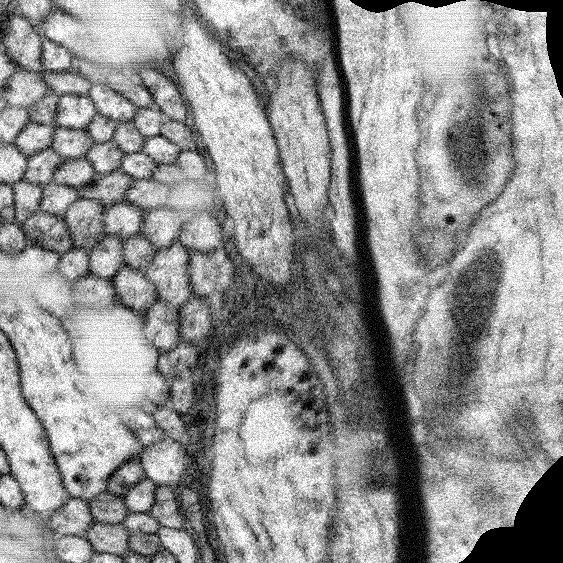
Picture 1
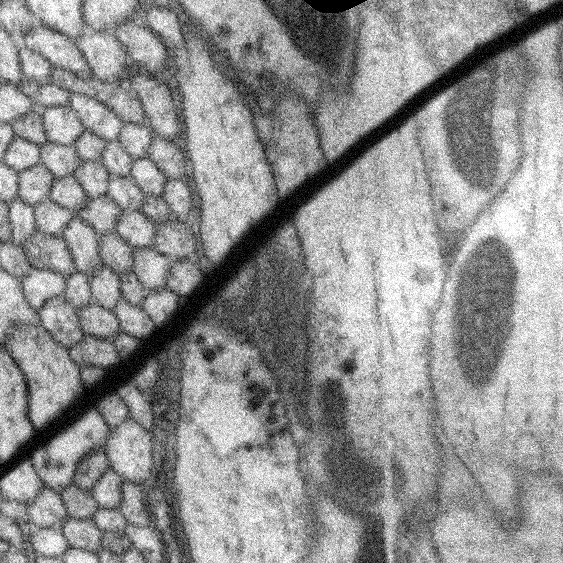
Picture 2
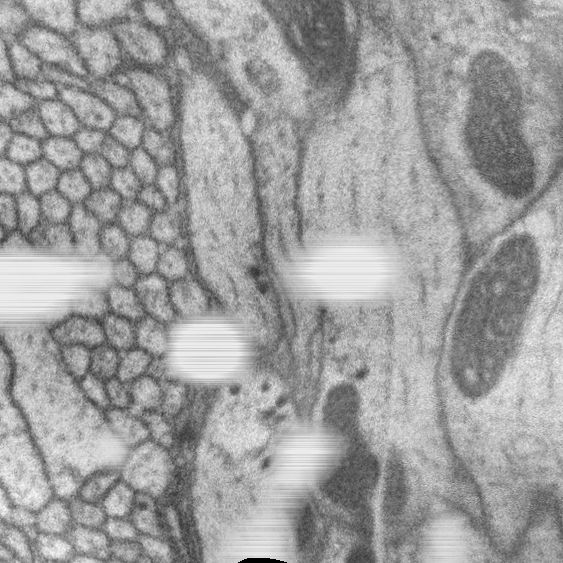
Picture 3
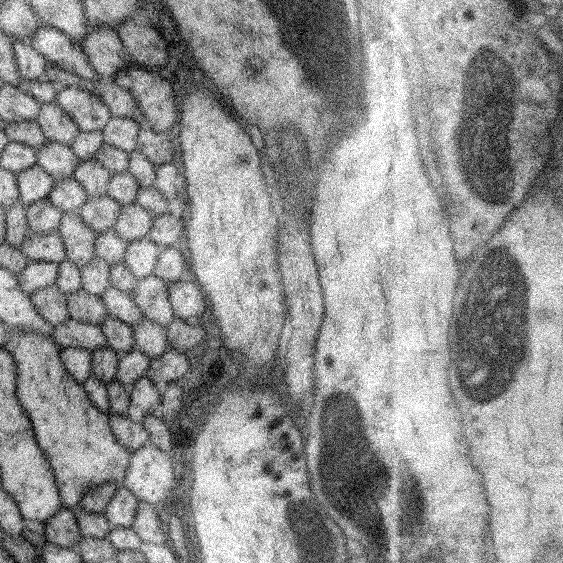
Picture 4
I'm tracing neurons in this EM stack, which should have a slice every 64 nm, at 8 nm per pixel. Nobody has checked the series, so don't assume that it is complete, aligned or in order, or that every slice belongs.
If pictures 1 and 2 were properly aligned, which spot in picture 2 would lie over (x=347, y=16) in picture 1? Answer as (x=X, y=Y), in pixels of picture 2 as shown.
(x=364, y=24)

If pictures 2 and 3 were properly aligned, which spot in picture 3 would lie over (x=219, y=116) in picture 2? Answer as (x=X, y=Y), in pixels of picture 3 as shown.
(x=209, y=104)

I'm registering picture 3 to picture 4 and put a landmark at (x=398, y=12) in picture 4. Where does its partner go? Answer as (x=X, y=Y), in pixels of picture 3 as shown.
(x=398, y=20)

